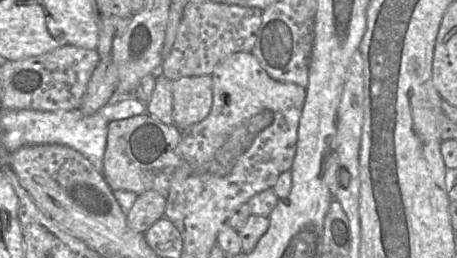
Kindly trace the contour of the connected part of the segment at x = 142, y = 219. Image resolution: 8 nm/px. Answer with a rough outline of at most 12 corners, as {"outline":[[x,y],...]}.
{"outline":[[157,191],[138,194],[127,225],[143,233],[164,216],[166,198]]}

